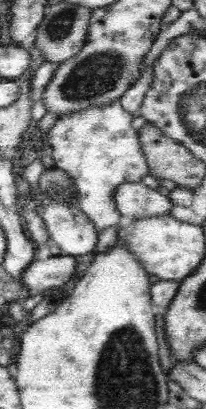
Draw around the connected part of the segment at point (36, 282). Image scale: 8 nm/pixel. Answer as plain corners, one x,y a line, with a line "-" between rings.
66,254
51,256
44,261
33,260
26,271
20,273
20,281
25,285
29,296
40,294
44,289
59,288
76,277
77,261
77,257

